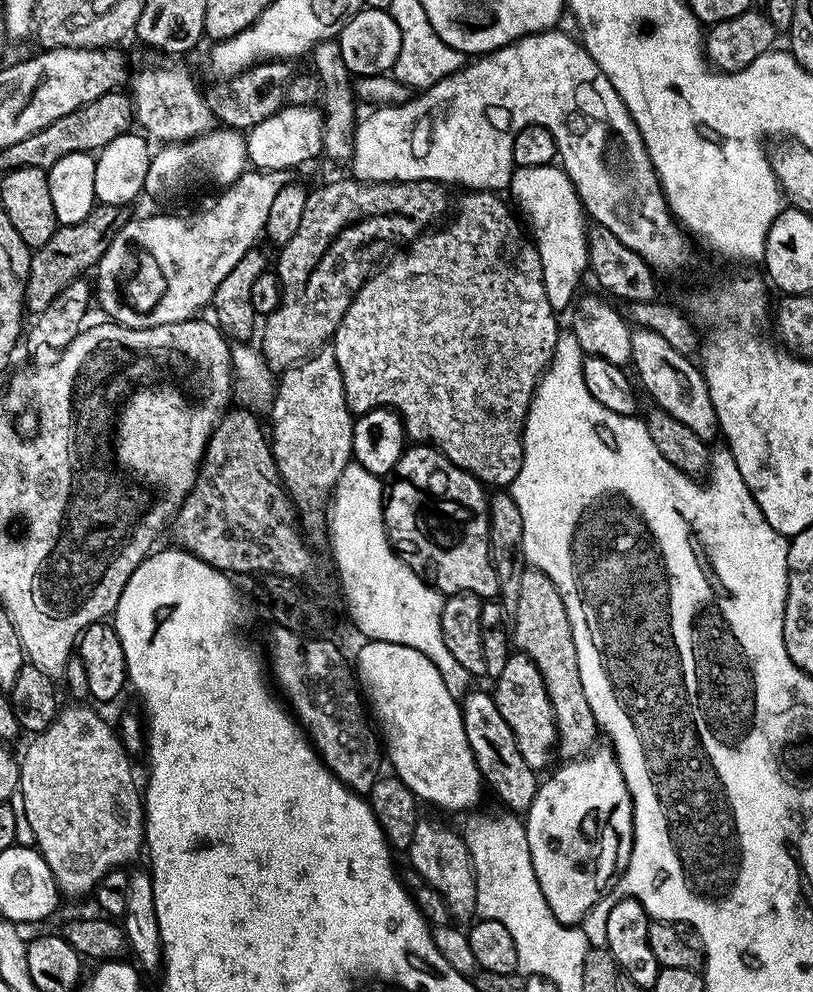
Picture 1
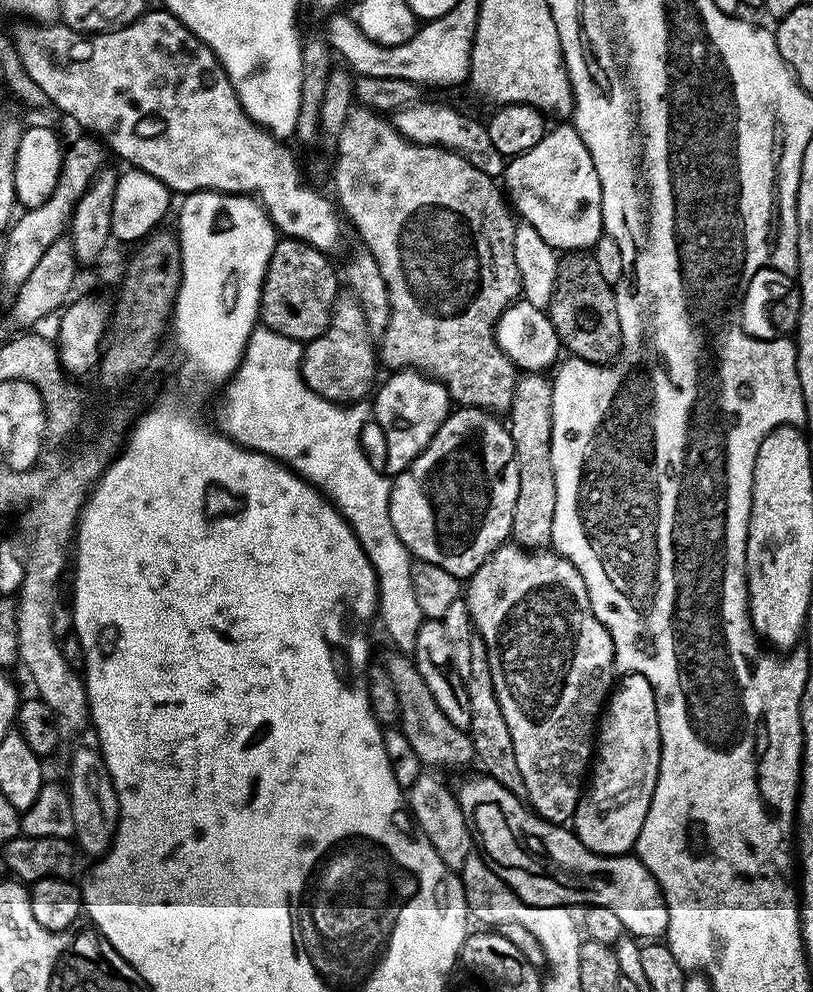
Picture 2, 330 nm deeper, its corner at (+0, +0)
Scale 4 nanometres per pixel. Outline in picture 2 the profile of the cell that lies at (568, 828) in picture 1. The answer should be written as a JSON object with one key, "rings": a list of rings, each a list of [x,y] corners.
{"rings":[[[644,672],[621,677],[601,715],[590,783],[574,817],[578,839],[604,856],[622,856],[635,849],[660,773],[660,719],[652,683]]]}

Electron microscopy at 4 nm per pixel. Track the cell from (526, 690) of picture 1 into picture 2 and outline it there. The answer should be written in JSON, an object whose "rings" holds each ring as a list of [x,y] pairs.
{"rings":[[[515,542],[501,544],[480,563],[478,570],[472,576],[467,577],[466,603],[475,631],[486,642],[494,690],[498,702],[502,706],[502,718],[506,718],[506,726],[510,726],[510,742],[514,742],[514,758],[518,762],[518,774],[522,774],[523,793],[536,814],[543,820],[561,826],[567,825],[575,817],[580,797],[586,788],[586,777],[589,775],[590,765],[594,760],[594,741],[598,736],[598,725],[606,707],[606,701],[610,696],[608,679],[612,676],[612,668],[617,667],[616,647],[612,641],[612,635],[592,613],[588,591],[578,570],[570,561],[552,550],[525,550]]]}

